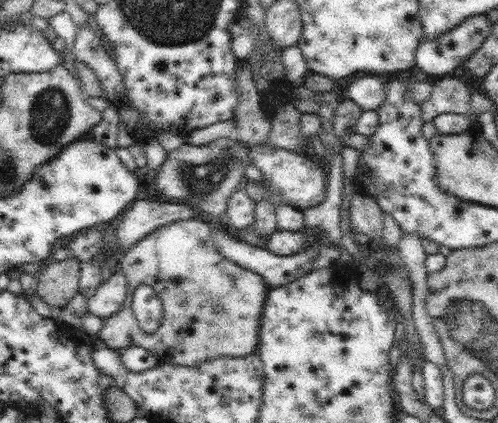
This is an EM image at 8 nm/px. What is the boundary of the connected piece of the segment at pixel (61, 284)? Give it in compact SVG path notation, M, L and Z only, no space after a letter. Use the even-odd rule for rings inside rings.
M70 255L65 261L51 263L37 275L37 294L53 309L65 308L80 291L81 261Z

